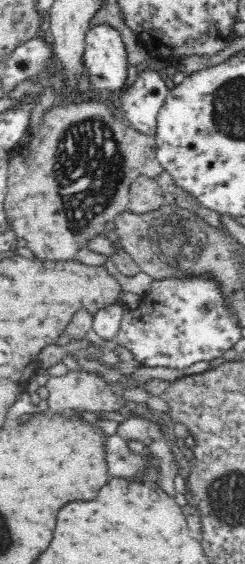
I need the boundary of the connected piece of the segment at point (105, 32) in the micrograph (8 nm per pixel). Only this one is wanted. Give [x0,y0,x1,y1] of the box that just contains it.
[85,22,129,92]

